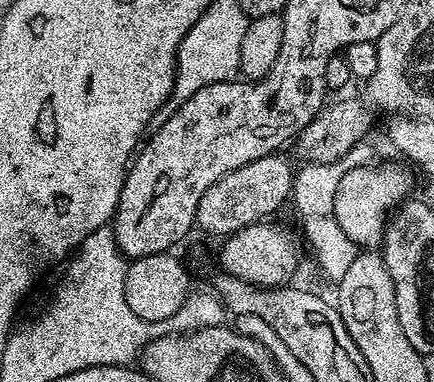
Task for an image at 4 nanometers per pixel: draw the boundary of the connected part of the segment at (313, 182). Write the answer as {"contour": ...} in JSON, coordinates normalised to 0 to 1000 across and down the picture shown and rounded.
{"contour":[[[834,372],[779,421],[751,429],[717,424],[694,435],[696,442],[691,437],[680,450],[675,534],[682,531],[700,605],[728,657],[728,678],[740,709],[770,741],[793,725],[795,712],[818,686],[829,660],[829,647],[802,618],[800,607],[783,592],[781,576],[774,573],[774,500],[781,497],[783,474],[806,445],[859,424],[862,395],[850,380],[850,372]]]}

